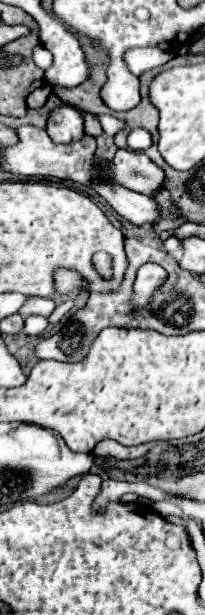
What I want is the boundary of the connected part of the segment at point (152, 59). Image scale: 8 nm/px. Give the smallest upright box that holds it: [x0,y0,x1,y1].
[124,47,169,74]

